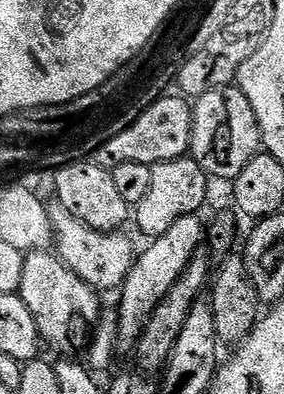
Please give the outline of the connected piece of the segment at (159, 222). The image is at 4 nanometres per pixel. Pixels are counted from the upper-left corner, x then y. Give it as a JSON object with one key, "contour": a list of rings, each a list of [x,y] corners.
{"contour":[[[191,157],[154,163],[151,168],[150,189],[147,190],[146,197],[134,207],[134,227],[136,223],[142,234],[148,235],[149,240],[154,240],[166,233],[174,221],[182,221],[182,217],[203,212],[204,202],[208,199],[210,177]]]}

